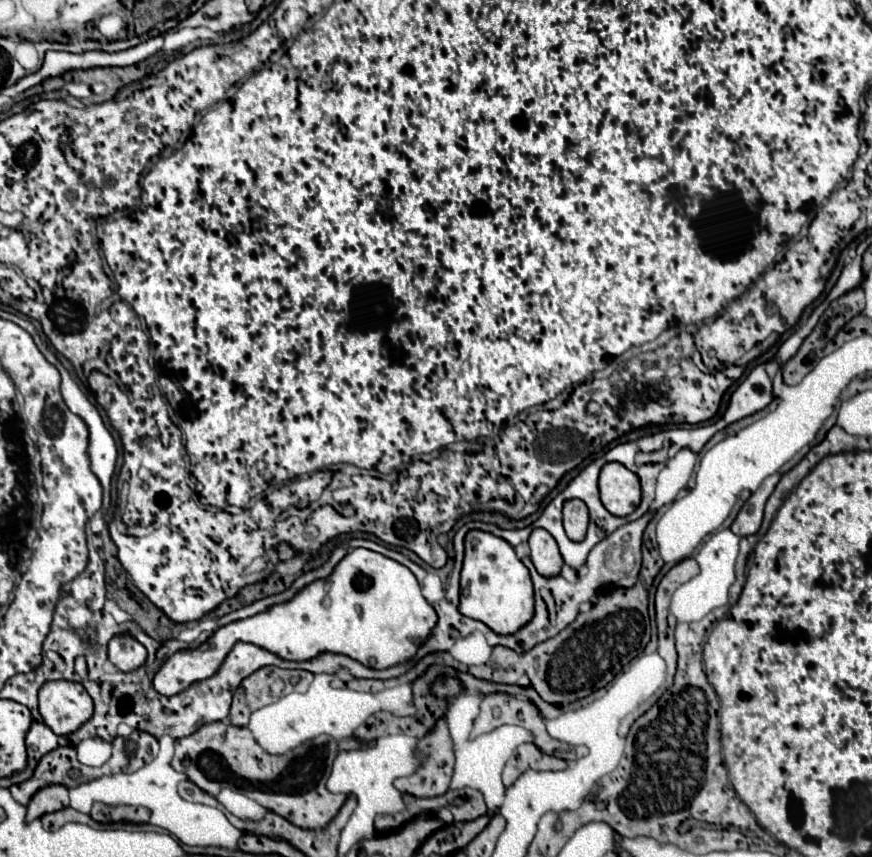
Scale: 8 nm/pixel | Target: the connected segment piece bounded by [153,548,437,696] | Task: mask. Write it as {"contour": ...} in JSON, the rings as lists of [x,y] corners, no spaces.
{"contour":[[[357,548],[339,562],[329,578],[309,584],[291,602],[231,622],[195,650],[175,652],[155,674],[153,688],[163,696],[175,696],[191,684],[211,678],[237,642],[255,644],[283,660],[303,662],[331,652],[349,656],[367,668],[391,668],[411,660],[431,636],[435,624],[437,614],[423,598],[409,568],[377,552]]]}

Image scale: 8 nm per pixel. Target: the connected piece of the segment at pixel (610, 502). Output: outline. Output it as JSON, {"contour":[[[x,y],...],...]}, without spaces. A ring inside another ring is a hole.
{"contour":[[[605,464],[599,476],[601,502],[613,516],[631,514],[641,502],[639,478],[623,464]]]}

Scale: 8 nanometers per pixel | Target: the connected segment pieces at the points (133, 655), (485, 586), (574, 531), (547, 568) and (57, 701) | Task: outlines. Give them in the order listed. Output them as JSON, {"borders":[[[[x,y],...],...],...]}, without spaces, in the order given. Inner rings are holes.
{"borders":[[[[115,636],[109,642],[109,660],[121,672],[133,672],[145,664],[147,650],[131,636]]],[[[471,530],[465,536],[465,562],[461,570],[461,604],[459,612],[467,618],[481,620],[495,634],[509,636],[527,626],[533,618],[533,584],[529,570],[517,560],[515,550],[501,538]]],[[[567,500],[563,506],[563,526],[565,534],[573,542],[581,542],[587,534],[587,524],[589,524],[589,512],[587,506],[581,500]]],[[[535,528],[529,538],[529,548],[531,548],[531,560],[541,576],[551,578],[551,576],[561,574],[563,558],[559,554],[559,548],[557,548],[553,536],[547,530]]],[[[47,682],[39,690],[39,714],[57,736],[69,736],[93,716],[93,700],[77,682]]]]}

